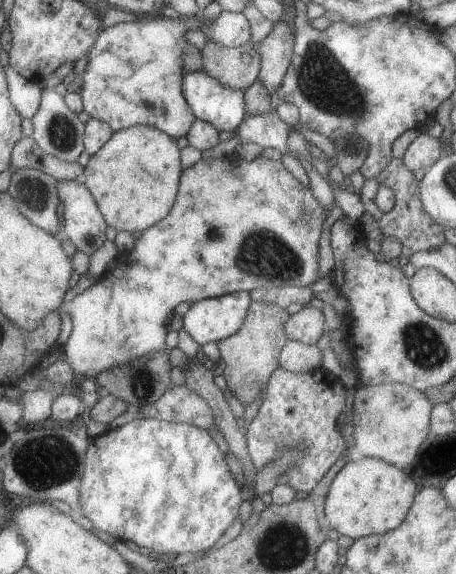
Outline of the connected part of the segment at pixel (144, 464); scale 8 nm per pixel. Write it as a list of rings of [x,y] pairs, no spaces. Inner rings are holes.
[[[153,418],[137,419],[123,427],[109,429],[107,433],[92,439],[83,462],[82,483],[80,483],[78,497],[80,497],[79,514],[88,518],[95,530],[99,530],[103,535],[111,536],[115,540],[133,541],[140,547],[151,549],[152,555],[157,557],[160,555],[175,555],[176,557],[188,555],[192,558],[195,554],[205,553],[212,549],[233,521],[239,517],[240,505],[243,503],[242,489],[238,487],[232,473],[230,473],[225,453],[220,450],[208,430],[186,423],[173,423]]]

